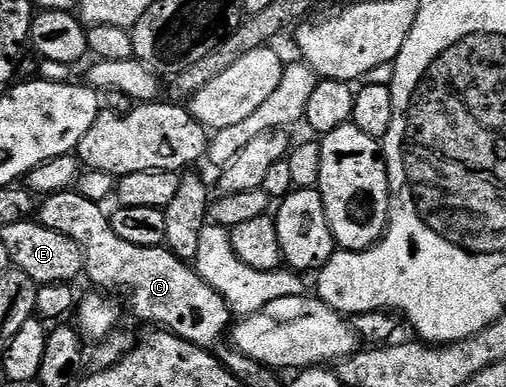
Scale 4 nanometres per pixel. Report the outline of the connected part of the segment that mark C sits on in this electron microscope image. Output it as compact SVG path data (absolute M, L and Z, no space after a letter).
M71 189L55 192L44 197L37 210L38 221L47 229L57 230L72 237L84 247L84 269L87 278L101 290L113 291L113 288L127 288L127 296L131 299L131 308L143 320L153 320L154 325L170 330L183 340L197 344L200 348L214 349L219 339L228 335L233 324L233 309L227 304L227 299L196 272L194 267L177 257L164 245L157 247L141 247L121 238L111 224L110 215L105 208L85 198L82 192Z

